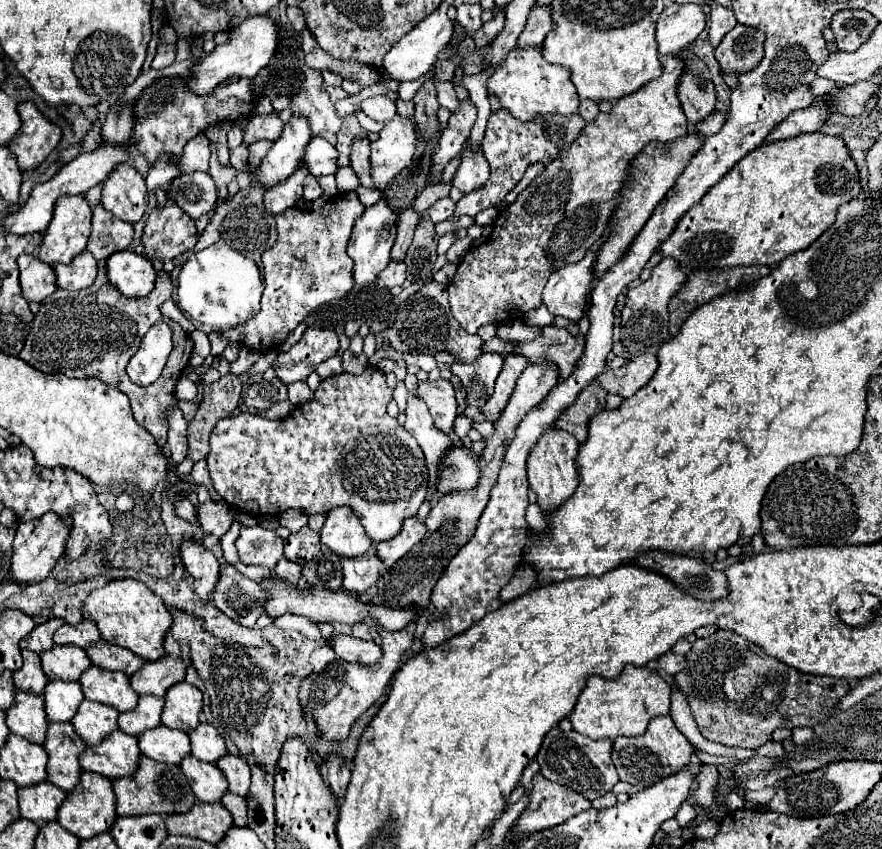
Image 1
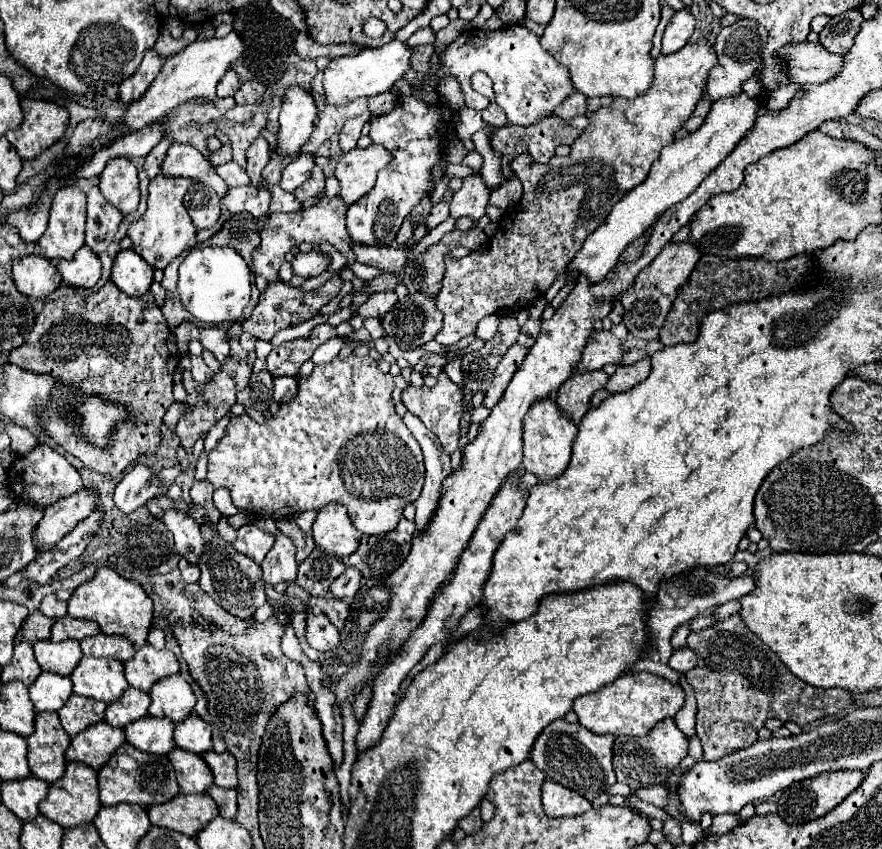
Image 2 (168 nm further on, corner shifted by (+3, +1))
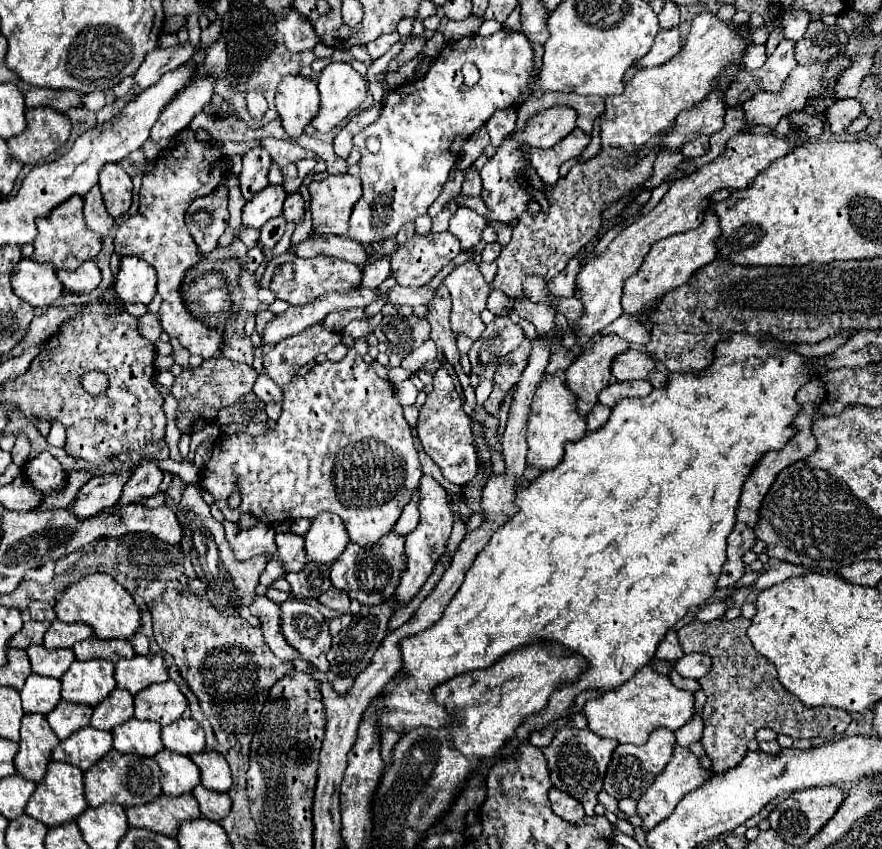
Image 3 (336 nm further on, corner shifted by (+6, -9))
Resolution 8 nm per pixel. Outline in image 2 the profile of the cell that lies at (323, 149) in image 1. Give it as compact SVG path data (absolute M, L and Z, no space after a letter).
M300 154L294 162L290 162L282 170L280 188L286 190L286 192L294 192L300 184L304 184L304 180L308 180L312 164L314 164L314 156L312 154Z

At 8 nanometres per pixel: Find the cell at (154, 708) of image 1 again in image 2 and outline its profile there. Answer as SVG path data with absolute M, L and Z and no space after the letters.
M130 686L128 690L124 690L124 694L118 700L114 700L112 704L106 706L104 720L110 726L124 728L126 724L146 716L148 714L148 706L150 706L150 696L140 692L138 688Z

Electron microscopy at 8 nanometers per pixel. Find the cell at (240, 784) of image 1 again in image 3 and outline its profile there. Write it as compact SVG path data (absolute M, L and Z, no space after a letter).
M205 750L201 754L193 754L191 760L199 766L201 770L201 784L209 790L215 792L227 792L231 786L231 772L227 760L215 752L215 750Z

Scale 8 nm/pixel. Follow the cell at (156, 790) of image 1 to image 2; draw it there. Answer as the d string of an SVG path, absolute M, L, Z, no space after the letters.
M122 744L104 764L104 768L98 770L98 788L100 788L100 802L104 806L114 806L120 802L140 804L140 806L152 806L162 804L174 798L180 788L176 784L174 768L168 760L168 756L162 754L148 754L142 752L130 744Z

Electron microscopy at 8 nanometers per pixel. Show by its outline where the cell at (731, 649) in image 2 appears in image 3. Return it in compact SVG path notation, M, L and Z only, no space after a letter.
M721 618L713 622L689 622L679 628L679 640L685 654L701 652L713 656L713 666L699 684L707 696L703 708L703 738L701 744L705 754L711 758L711 770L721 774L731 770L747 754L747 744L755 738L755 732L761 728L771 728L777 734L787 734L791 738L831 738L843 734L851 722L851 714L831 706L811 708L801 704L801 700L785 690L777 678L775 666L761 656L747 638L747 628L751 626L749 618L735 618L725 622Z

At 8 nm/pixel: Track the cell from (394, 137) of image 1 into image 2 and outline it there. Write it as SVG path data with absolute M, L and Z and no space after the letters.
M370 146L366 150L354 148L352 152L340 156L334 176L340 182L340 198L346 206L354 204L360 196L372 190L378 170L384 168L388 160L388 152L384 152L380 146Z

